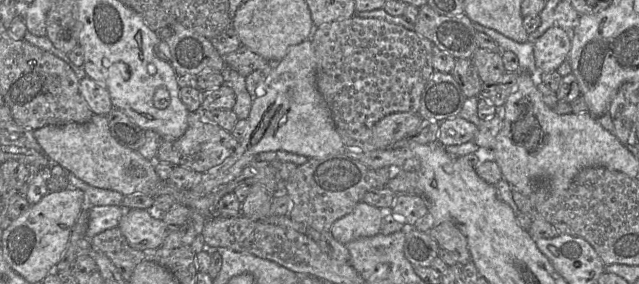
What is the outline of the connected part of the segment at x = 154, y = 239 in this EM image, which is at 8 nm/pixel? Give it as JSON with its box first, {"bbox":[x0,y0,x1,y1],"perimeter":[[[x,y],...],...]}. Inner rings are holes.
{"bbox":[118,206,169,256],"perimeter":[[[123,206],[122,209],[118,227],[133,248],[144,251],[147,256],[150,251],[162,246],[169,232],[163,220],[153,217],[145,209]]]}

